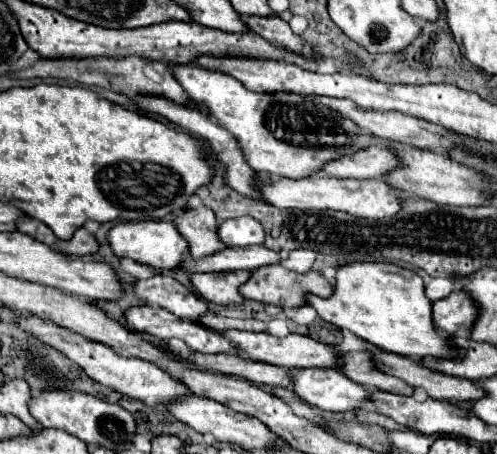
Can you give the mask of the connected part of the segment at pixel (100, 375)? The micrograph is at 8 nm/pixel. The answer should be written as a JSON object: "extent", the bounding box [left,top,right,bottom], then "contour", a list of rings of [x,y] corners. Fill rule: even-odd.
{"extent":[17,313,189,405],"contour":[[[25,313],[25,315],[19,315],[17,317],[17,325],[27,333],[27,335],[33,335],[37,337],[41,343],[61,351],[63,355],[71,357],[73,363],[77,363],[93,381],[101,383],[101,385],[107,385],[119,393],[125,393],[133,399],[139,399],[143,401],[145,405],[167,405],[167,397],[175,397],[175,393],[187,393],[189,389],[185,385],[179,385],[179,381],[167,377],[167,373],[163,373],[159,367],[151,365],[149,361],[139,361],[139,359],[133,359],[133,357],[121,357],[117,355],[111,347],[103,345],[103,343],[95,343],[79,333],[73,333],[73,331],[67,331],[59,325],[55,325],[53,321],[47,321],[47,319],[41,319],[37,315],[31,315],[31,313]]]}

